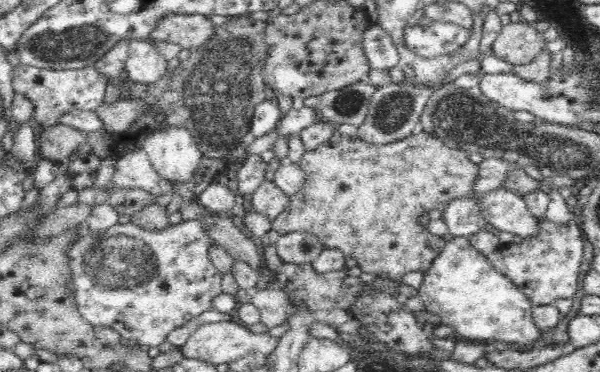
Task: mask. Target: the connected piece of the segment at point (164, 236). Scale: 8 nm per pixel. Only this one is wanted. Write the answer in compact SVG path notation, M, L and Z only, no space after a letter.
M196 220L178 222L178 224L164 227L164 230L158 231L143 230L143 228L131 223L119 223L101 232L85 231L78 242L67 252L67 256L70 258L70 269L72 269L72 285L74 285L77 308L79 308L79 312L83 315L83 318L93 326L100 324L101 326L114 328L114 330L119 332L124 343L135 343L146 349L151 346L160 346L160 344L165 342L170 332L185 326L193 318L212 309L213 298L222 293L221 280L223 273L216 270L214 264L212 264L208 257L208 248L210 248L210 246L212 246L212 241L210 241L208 235L202 231L200 221Z

